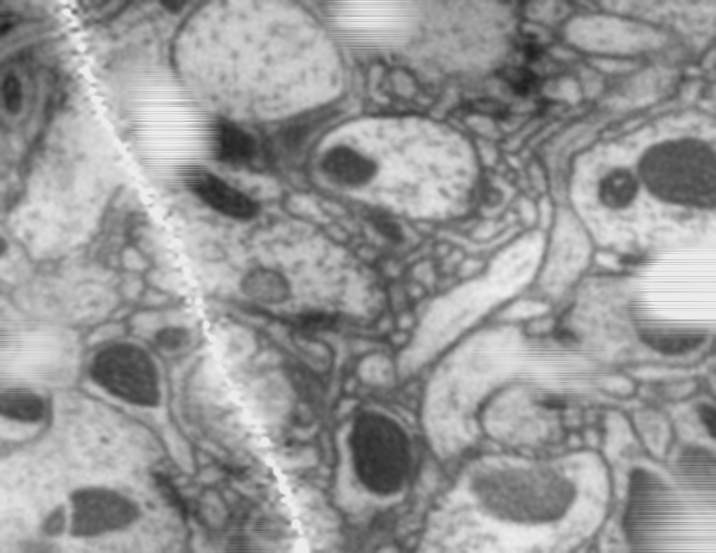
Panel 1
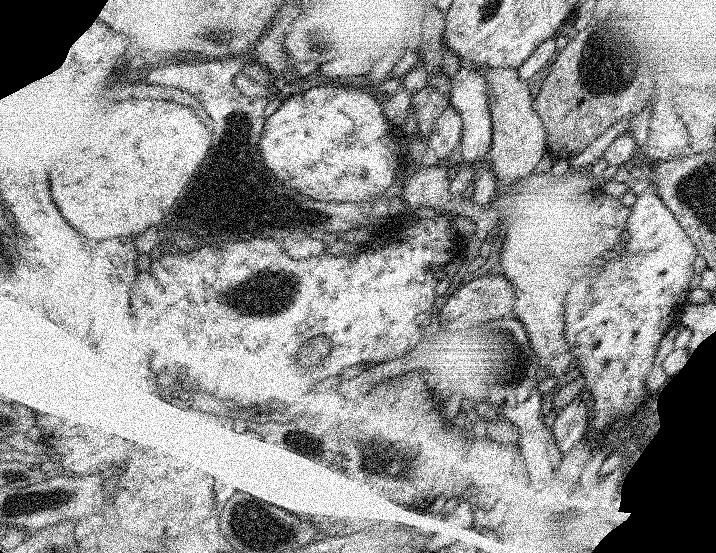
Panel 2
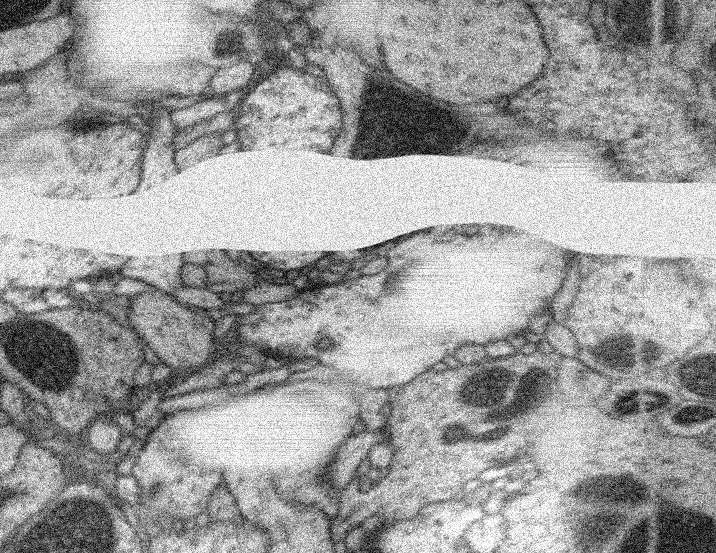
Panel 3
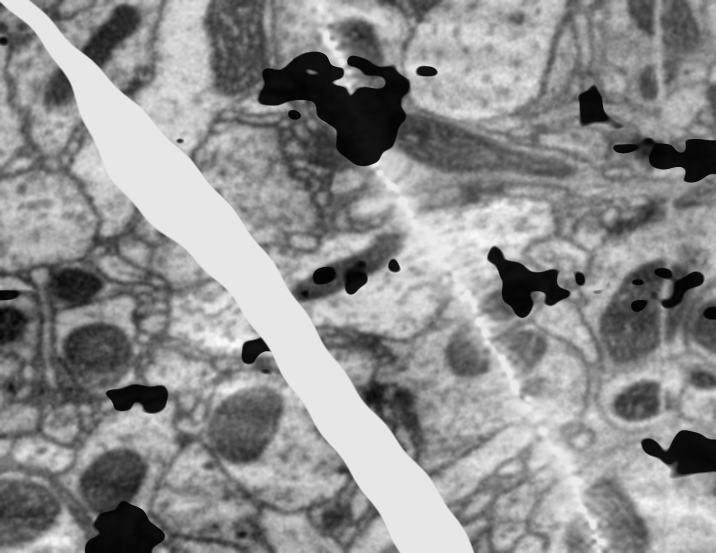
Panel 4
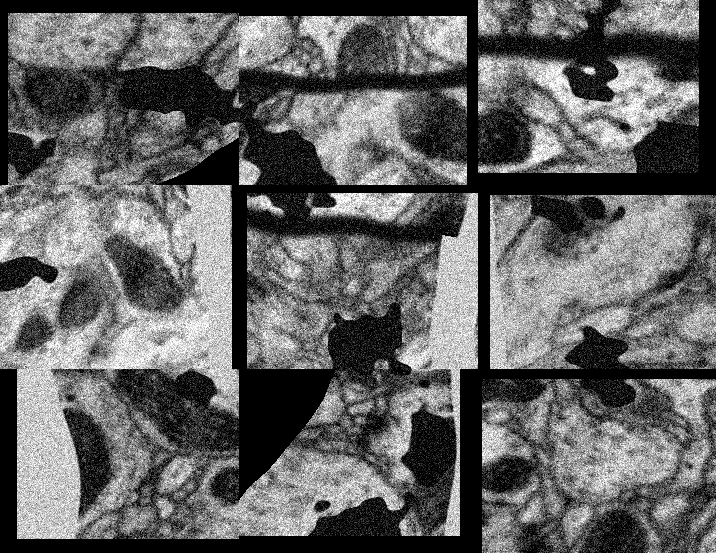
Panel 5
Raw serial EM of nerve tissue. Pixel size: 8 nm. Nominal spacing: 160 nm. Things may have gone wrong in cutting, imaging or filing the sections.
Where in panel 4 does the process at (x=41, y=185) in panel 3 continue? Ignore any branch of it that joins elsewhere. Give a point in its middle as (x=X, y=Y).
(x=33, y=221)

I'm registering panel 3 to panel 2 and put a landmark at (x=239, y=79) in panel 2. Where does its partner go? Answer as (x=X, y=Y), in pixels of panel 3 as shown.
(x=311, y=27)

